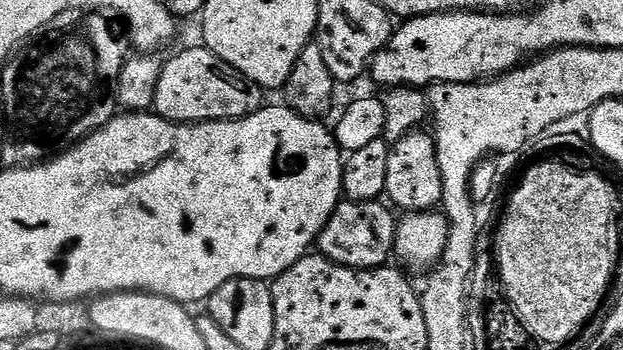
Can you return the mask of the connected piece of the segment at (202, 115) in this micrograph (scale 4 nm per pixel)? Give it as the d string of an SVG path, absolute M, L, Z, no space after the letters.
M205 46L197 47L186 48L179 56L167 59L163 63L153 106L157 115L163 116L166 120L173 120L175 124L202 124L205 120L242 120L263 107L264 90L260 85L240 74L240 70L228 66L228 62L209 52Z

